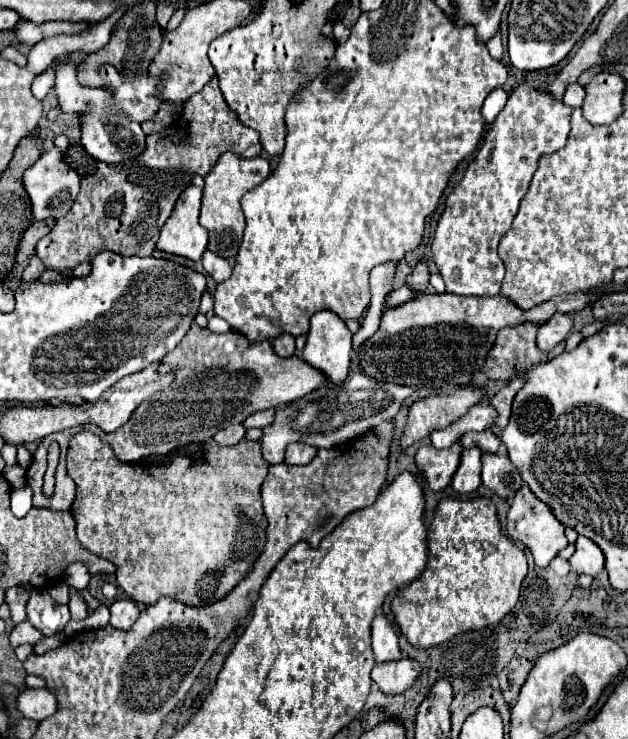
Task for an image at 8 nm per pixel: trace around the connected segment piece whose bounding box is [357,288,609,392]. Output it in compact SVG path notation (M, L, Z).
M599 288L593 292L557 296L557 300L549 300L549 304L541 304L529 312L513 308L513 304L509 304L509 300L503 296L477 300L475 296L453 296L447 292L419 294L413 300L383 312L379 330L365 340L357 352L359 366L365 376L379 382L393 382L425 392L447 392L455 386L475 382L489 346L493 346L495 334L503 326L515 326L521 322L543 324L545 320L553 318L553 314L583 310L607 292L609 290Z

